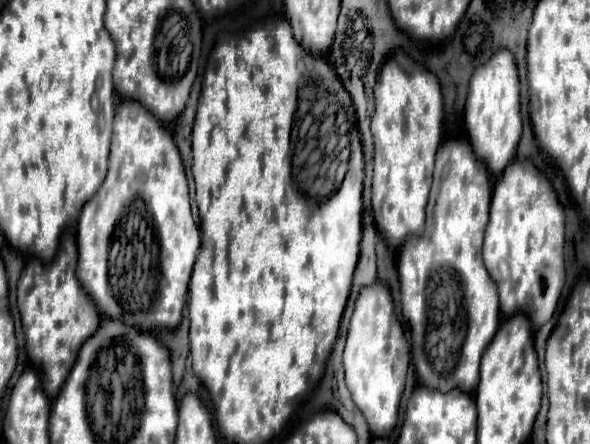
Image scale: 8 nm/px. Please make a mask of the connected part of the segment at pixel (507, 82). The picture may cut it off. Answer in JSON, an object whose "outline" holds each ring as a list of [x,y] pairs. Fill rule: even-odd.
{"outline":[[[506,47],[498,49],[486,63],[474,69],[464,107],[464,123],[476,157],[484,159],[494,175],[500,175],[504,167],[514,159],[522,133],[518,69],[514,55]]]}

